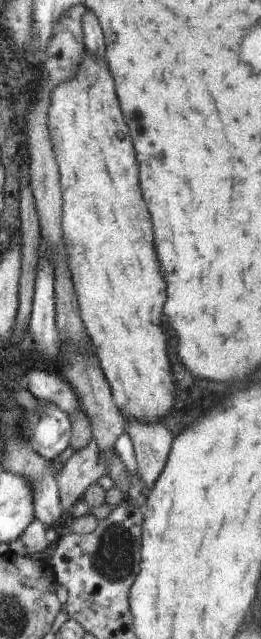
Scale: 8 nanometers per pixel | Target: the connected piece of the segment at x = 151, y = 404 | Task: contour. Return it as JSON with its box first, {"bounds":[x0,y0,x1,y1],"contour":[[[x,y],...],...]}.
{"bounds":[47,50,175,423],"contour":[[[84,50],[83,62],[75,76],[69,82],[52,87],[47,126],[61,176],[62,238],[81,318],[126,423],[145,423],[165,416],[173,406],[175,386],[167,360],[167,340],[161,328],[161,308],[167,298],[153,248],[151,216],[139,188],[133,140],[127,134],[129,128],[117,100],[115,80],[107,66]]]}

